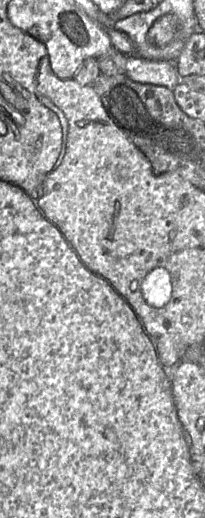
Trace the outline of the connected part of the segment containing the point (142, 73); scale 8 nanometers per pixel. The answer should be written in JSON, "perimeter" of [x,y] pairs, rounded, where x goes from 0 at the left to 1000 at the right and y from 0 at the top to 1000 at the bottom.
{"perimeter":[[[663,104],[615,108],[615,145],[649,156],[824,172],[878,158],[859,118],[717,116]]]}

